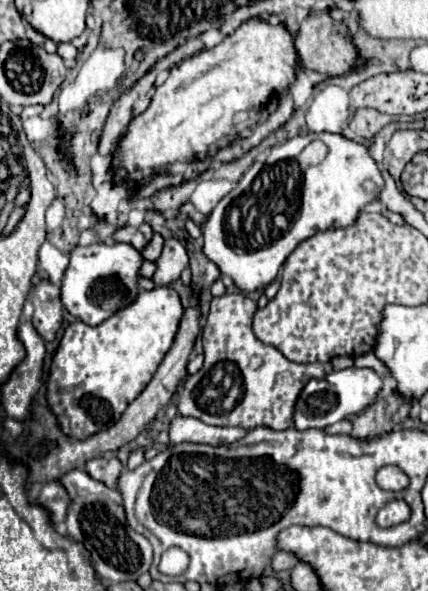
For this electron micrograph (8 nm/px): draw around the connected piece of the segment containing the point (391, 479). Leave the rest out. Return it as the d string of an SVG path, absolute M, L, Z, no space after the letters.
M382 467L376 475L376 481L386 491L396 492L408 487L408 475L400 473L400 469L396 467Z

